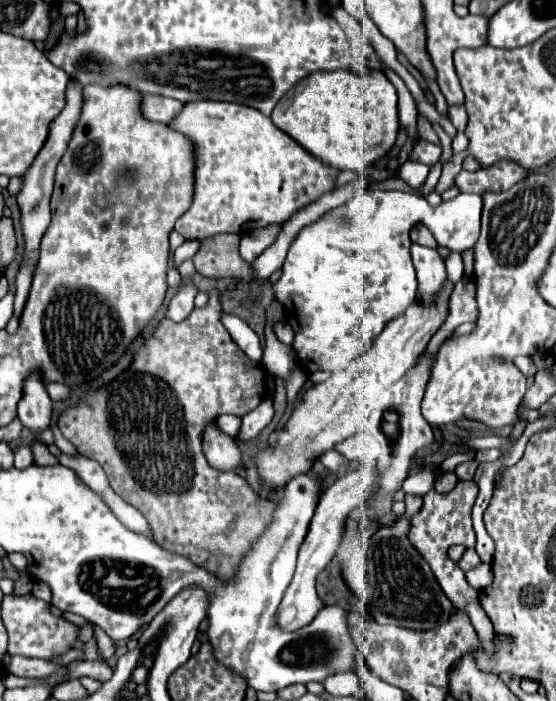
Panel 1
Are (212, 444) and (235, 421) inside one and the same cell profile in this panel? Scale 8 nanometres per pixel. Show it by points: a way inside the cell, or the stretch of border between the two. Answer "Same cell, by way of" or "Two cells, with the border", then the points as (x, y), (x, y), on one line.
Two cells, with the border (216, 421), (218, 423), (218, 427), (222, 429), (222, 431), (225, 434), (228, 434), (229, 436), (231, 436), (231, 438), (237, 439)

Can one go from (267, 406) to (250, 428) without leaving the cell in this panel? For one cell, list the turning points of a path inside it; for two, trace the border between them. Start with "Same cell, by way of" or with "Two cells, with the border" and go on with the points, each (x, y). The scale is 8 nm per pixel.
Same cell, by way of (262, 419)

